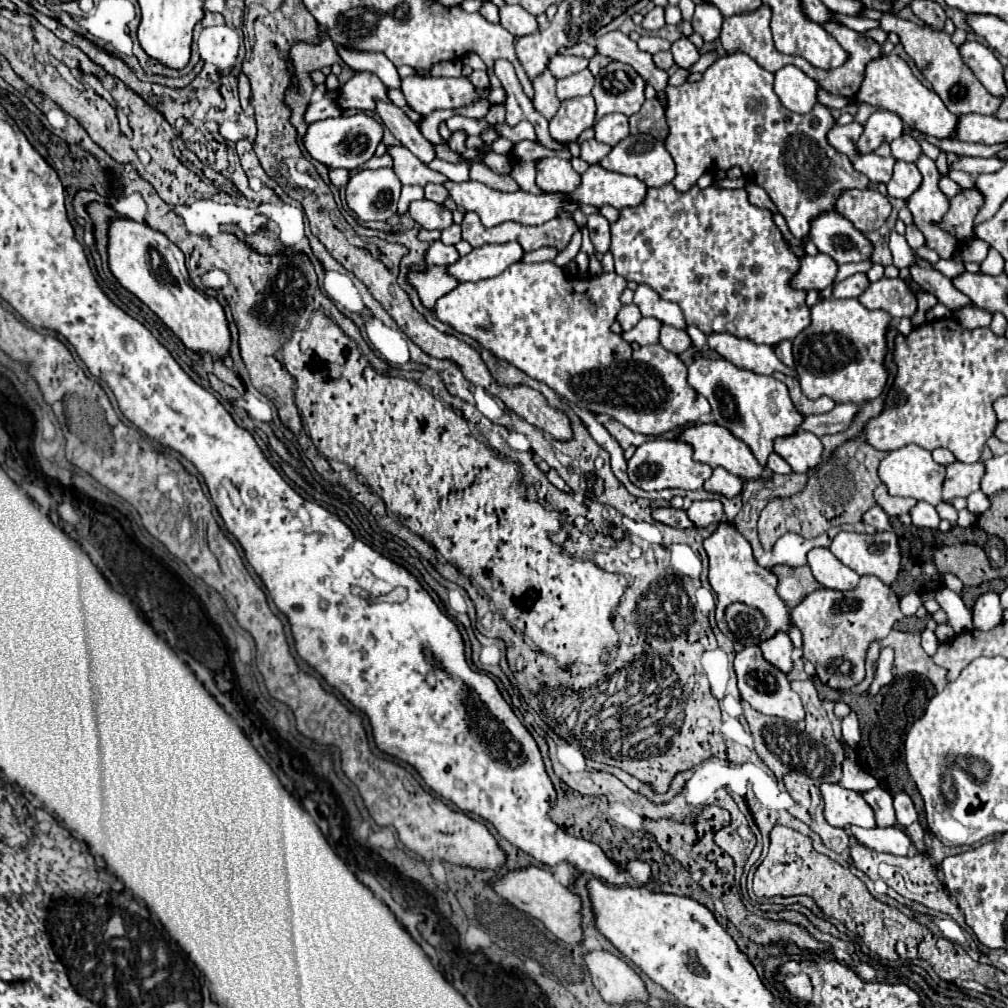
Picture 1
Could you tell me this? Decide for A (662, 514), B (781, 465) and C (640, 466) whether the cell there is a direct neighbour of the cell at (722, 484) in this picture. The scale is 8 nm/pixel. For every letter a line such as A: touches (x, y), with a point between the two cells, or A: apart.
A: apart
B: apart
C: touches (707, 478)

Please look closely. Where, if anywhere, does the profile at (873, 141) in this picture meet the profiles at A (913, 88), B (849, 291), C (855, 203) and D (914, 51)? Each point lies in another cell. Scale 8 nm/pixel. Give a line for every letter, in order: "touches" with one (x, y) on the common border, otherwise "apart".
A: touches (894, 112)
B: apart
C: apart
D: apart

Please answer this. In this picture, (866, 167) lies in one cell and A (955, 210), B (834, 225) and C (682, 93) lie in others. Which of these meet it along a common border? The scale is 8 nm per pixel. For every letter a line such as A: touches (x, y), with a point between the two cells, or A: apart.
A: apart
B: apart
C: touches (860, 172)

